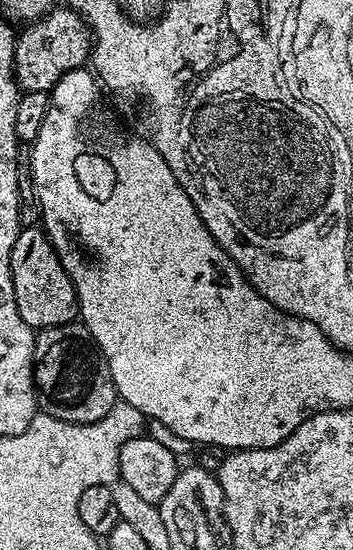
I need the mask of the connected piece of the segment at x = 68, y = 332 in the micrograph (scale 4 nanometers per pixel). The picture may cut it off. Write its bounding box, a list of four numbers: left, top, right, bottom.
[32,321,118,425]

